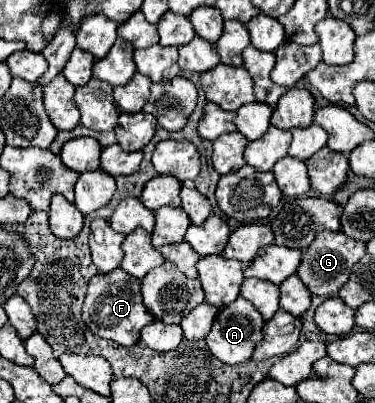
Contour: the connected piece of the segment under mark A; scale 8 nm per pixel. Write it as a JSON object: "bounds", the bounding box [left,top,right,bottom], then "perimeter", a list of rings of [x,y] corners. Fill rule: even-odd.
{"bounds":[206,297,264,365],"perimeter":[[[238,297],[236,301],[232,301],[230,305],[220,309],[220,313],[212,325],[212,331],[206,335],[206,343],[212,351],[212,355],[216,355],[222,363],[228,363],[228,365],[242,363],[252,357],[252,351],[254,351],[258,339],[262,339],[262,323],[264,323],[264,319],[254,309],[254,305],[250,301]]]}

